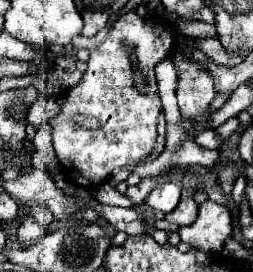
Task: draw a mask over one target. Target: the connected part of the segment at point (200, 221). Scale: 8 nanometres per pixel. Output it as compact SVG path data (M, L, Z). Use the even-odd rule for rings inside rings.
M207 199L199 205L199 215L195 223L189 227L181 227L177 233L181 241L205 251L207 255L221 253L225 241L231 237L229 209Z

